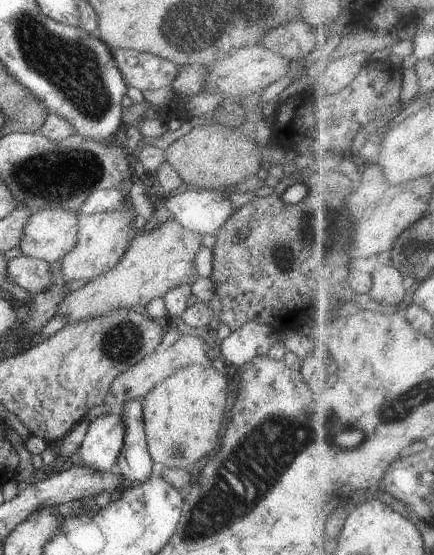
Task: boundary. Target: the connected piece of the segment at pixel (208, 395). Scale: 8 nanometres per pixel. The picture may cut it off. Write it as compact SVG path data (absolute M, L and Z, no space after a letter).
M192 364L176 370L170 377L155 385L146 395L143 408L147 448L155 464L169 468L191 469L202 459L210 456L214 447L218 447L222 421L228 405L228 380L216 368Z

